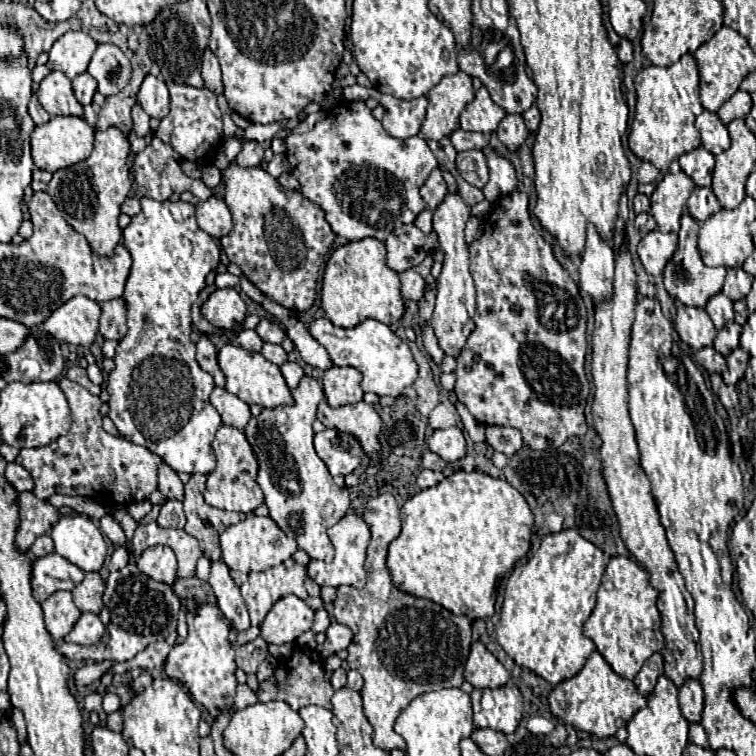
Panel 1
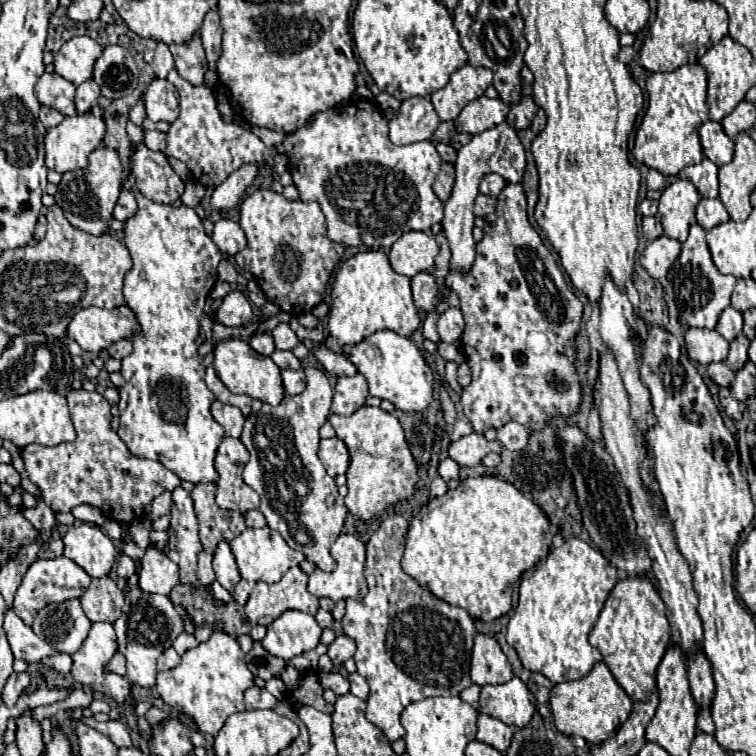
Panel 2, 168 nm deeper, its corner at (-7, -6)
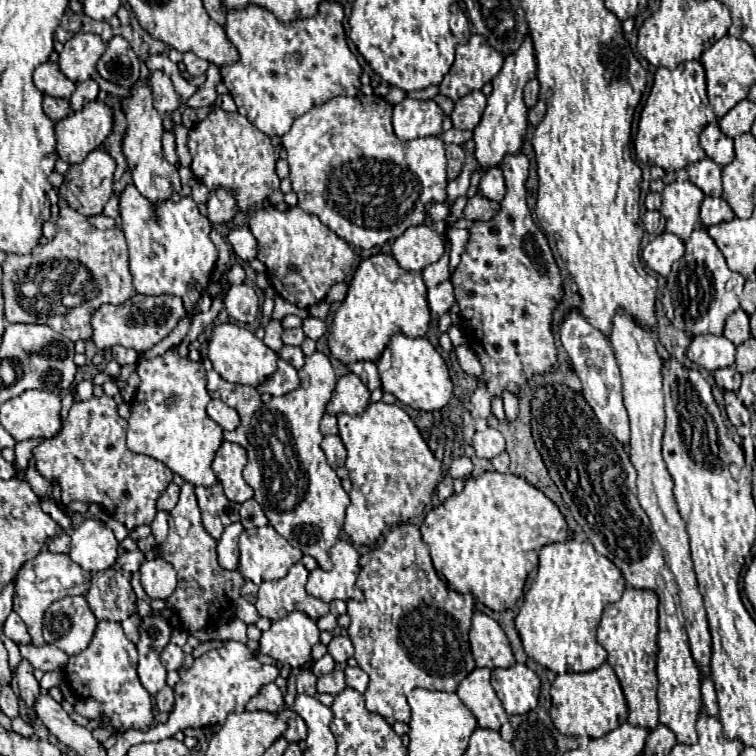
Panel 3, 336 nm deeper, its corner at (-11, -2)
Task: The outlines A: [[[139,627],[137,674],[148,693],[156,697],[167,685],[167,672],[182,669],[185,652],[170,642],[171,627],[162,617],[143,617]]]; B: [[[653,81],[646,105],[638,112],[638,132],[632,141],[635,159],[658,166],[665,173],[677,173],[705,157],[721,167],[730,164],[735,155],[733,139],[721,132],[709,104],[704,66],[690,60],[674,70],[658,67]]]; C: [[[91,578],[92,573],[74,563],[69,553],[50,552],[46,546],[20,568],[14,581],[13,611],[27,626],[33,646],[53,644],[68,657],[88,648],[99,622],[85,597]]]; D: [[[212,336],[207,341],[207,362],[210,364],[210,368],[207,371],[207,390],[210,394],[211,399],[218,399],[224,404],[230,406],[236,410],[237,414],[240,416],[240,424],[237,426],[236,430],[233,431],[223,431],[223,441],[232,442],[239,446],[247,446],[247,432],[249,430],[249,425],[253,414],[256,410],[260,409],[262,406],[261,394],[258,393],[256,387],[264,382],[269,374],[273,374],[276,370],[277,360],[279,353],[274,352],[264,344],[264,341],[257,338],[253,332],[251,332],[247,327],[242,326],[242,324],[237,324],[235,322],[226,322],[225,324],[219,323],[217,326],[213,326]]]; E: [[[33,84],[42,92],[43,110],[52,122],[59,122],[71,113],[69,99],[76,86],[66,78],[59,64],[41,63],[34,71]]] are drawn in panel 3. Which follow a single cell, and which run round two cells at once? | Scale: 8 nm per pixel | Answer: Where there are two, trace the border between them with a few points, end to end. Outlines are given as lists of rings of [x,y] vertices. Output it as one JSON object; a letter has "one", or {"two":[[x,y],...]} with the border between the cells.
{"A":{"two":[[170,642],[159,654],[159,660],[167,671]]},"B":{"two":[[717,120],[712,121],[698,136],[699,146],[706,156]]},"C":{"two":[[84,595],[64,596],[54,601],[47,608],[42,621],[42,636],[46,642]]},"D":{"two":[[210,368],[228,381],[255,387]]},"E":{"two":[[43,95],[53,95],[68,100]]}}

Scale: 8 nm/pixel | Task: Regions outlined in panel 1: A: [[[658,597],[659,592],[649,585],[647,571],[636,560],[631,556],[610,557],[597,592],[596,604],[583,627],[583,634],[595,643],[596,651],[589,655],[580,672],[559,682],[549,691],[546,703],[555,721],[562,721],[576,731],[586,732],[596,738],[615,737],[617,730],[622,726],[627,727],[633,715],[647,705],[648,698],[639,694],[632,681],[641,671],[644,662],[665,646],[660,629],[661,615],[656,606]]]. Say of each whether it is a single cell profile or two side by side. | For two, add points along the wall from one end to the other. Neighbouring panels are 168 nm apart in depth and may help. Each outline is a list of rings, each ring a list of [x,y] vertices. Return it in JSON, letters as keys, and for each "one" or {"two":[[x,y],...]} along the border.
{"A":{"two":[[595,651],[617,674],[631,681]]}}

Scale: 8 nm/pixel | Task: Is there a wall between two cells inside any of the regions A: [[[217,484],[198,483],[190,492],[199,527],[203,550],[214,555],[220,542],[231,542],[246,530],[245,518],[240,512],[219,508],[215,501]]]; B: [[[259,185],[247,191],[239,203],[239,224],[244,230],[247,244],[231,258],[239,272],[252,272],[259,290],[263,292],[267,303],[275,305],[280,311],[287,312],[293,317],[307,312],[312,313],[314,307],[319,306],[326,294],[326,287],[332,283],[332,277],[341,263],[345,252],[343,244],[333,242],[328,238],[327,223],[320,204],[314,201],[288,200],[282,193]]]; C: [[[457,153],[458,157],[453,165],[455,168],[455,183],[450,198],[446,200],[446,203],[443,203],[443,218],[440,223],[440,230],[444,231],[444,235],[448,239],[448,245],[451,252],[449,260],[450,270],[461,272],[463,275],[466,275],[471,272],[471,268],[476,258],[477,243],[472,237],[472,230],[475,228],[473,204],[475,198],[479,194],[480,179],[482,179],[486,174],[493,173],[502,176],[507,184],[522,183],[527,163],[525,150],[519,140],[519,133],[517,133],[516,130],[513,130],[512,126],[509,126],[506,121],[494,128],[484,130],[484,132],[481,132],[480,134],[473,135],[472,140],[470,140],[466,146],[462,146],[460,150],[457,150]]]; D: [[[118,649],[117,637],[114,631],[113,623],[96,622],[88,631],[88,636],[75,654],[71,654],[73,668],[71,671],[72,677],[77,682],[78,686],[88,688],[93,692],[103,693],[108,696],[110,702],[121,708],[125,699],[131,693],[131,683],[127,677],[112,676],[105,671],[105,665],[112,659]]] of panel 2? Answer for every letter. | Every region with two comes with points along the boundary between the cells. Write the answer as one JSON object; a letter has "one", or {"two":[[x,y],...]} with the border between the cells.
{"A":"one","B":"one","C":"one","D":"one"}

